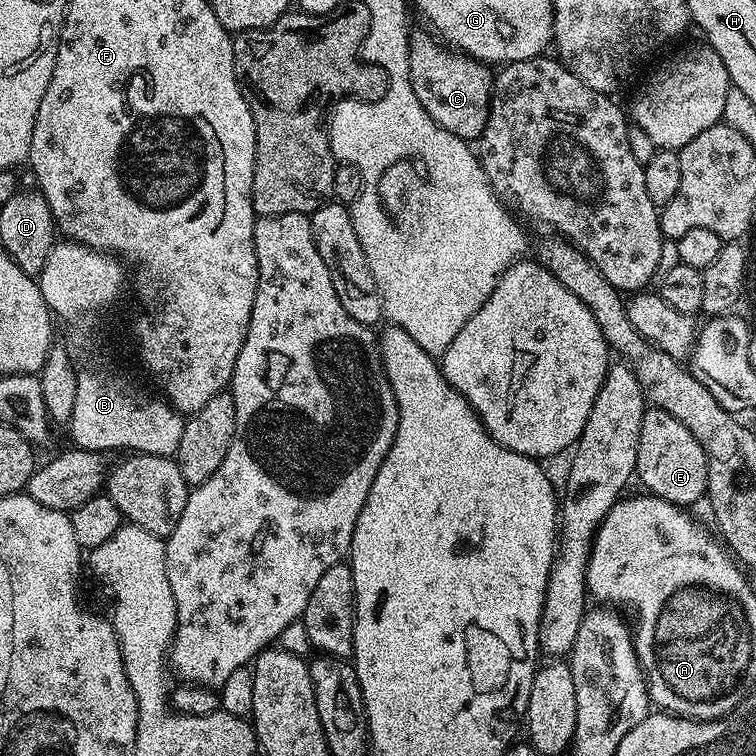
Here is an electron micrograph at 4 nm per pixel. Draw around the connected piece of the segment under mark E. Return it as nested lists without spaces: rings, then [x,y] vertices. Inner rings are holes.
[[[649,407],[642,418],[642,434],[638,438],[636,476],[651,495],[671,504],[693,506],[708,491],[708,459],[698,438],[678,418],[660,408]]]

